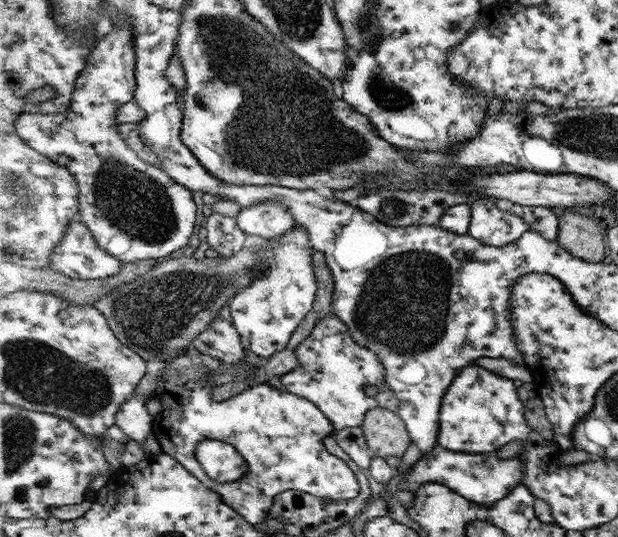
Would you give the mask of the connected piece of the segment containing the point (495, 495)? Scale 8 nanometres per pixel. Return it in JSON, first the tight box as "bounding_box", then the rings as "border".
{"bounding_box":[385,445,525,505],"border":[[[439,445],[419,458],[404,476],[394,475],[385,487],[393,495],[399,490],[414,493],[422,483],[434,481],[435,483],[443,483],[453,489],[453,492],[463,495],[465,499],[472,500],[475,504],[492,505],[511,493],[513,487],[519,487],[518,485],[522,484],[525,465],[519,456],[507,460],[497,458],[495,452],[471,454],[449,451]]]}

